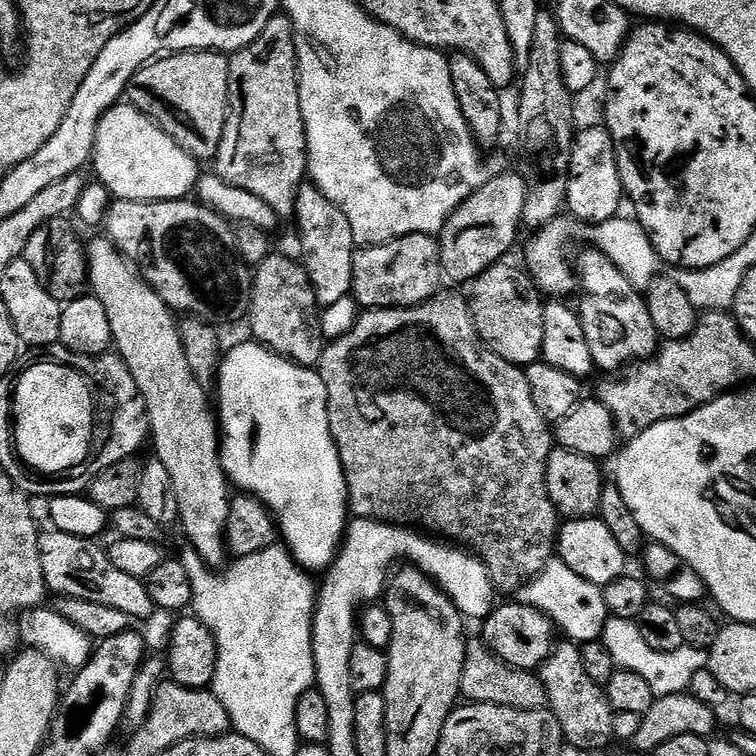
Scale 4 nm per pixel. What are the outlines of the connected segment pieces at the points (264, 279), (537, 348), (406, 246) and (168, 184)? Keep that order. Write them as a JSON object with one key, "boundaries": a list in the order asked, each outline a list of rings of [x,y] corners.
{"boundaries":[[[[273,254],[267,256],[262,263],[255,265],[252,302],[248,306],[246,317],[246,324],[252,327],[251,339],[255,343],[264,345],[278,356],[286,357],[293,364],[301,364],[303,368],[316,368],[326,347],[320,315],[322,315],[322,309],[314,298],[312,283],[308,273],[304,271],[303,263],[296,261],[295,264],[288,256]]],[[[508,263],[490,266],[471,281],[472,296],[468,300],[468,309],[472,312],[472,321],[481,342],[491,352],[511,364],[527,366],[541,359],[544,304],[531,275],[523,267],[515,268]]],[[[427,232],[400,236],[385,244],[370,244],[357,247],[354,254],[351,299],[357,300],[364,310],[374,308],[412,308],[424,300],[430,300],[441,291],[442,269],[440,266],[440,245],[435,235]]],[[[130,103],[115,104],[100,120],[96,135],[95,179],[108,188],[116,200],[182,200],[193,195],[202,177],[202,164],[182,147],[170,134],[166,134],[146,114]]]]}

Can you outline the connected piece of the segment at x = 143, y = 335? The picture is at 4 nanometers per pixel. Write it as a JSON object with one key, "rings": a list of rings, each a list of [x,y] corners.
{"rings":[[[89,239],[86,251],[91,295],[96,296],[98,302],[102,302],[102,310],[106,310],[106,318],[110,322],[115,351],[126,362],[130,374],[134,374],[134,382],[144,399],[144,409],[148,411],[150,448],[156,451],[153,452],[155,459],[160,460],[170,473],[179,527],[184,527],[184,532],[188,535],[187,543],[203,558],[205,564],[223,565],[224,556],[226,557],[225,528],[230,503],[230,481],[220,465],[218,420],[214,415],[213,405],[212,408],[208,405],[209,393],[202,386],[198,386],[198,378],[194,378],[190,365],[186,362],[186,350],[182,350],[177,317],[111,240]]]}

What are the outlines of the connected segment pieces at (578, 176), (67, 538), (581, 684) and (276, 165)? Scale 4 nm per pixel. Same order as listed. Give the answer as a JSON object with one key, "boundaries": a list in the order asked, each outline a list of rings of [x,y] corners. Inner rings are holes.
{"boundaries":[[[[607,126],[581,127],[577,131],[566,190],[566,208],[571,219],[584,226],[595,226],[607,220],[615,220],[621,215],[620,207],[626,204],[626,197],[620,173],[620,158],[618,141]]],[[[48,530],[41,535],[40,553],[42,554],[42,574],[48,583],[49,593],[63,598],[86,598],[86,602],[102,602],[102,606],[114,606],[122,610],[133,621],[148,620],[157,615],[156,603],[150,598],[148,586],[144,580],[134,578],[118,570],[110,562],[107,551],[99,548],[96,540],[84,540],[81,536]]],[[[557,643],[538,670],[538,675],[546,686],[548,708],[554,718],[558,718],[558,726],[562,726],[562,734],[571,747],[596,754],[599,748],[613,743],[616,713],[613,712],[603,687],[596,684],[590,674],[586,674],[586,666],[582,666],[582,654],[577,645]]],[[[277,14],[266,22],[266,30],[250,46],[231,53],[228,62],[228,117],[224,137],[214,157],[215,175],[230,186],[250,190],[262,198],[277,217],[291,217],[298,190],[308,176],[308,135],[300,109],[300,67],[296,65],[296,36],[287,15]]]]}

